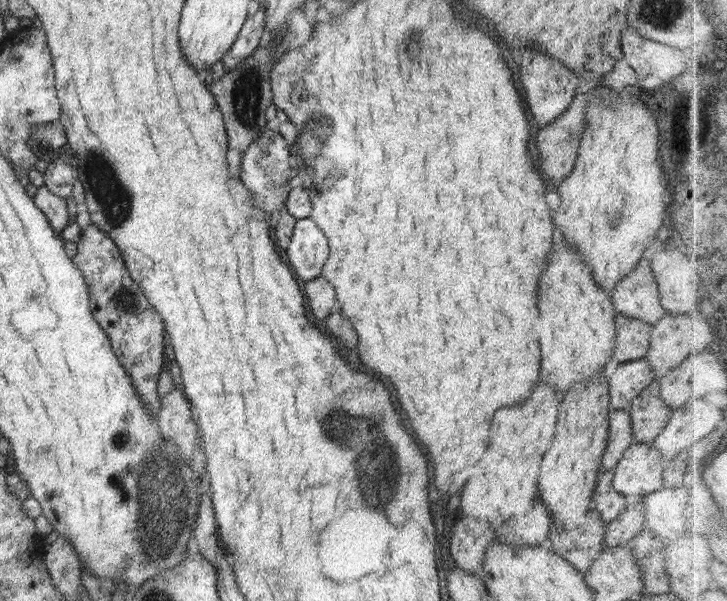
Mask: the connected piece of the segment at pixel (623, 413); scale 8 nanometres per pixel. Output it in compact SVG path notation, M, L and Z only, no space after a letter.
M626 410L609 411L609 435L606 450L602 453L601 471L613 471L623 452L634 442L630 414Z

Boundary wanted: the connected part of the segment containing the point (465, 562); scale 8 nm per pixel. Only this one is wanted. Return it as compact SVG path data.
M459 515L456 519L450 554L460 569L480 574L486 548L494 540L496 531L488 521Z

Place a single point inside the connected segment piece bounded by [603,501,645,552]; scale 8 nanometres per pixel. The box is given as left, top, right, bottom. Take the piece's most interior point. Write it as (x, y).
(619, 532)

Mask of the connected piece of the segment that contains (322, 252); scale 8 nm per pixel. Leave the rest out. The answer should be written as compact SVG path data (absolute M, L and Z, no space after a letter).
M300 219L295 222L287 253L291 272L300 280L314 280L329 257L329 242L312 219Z

